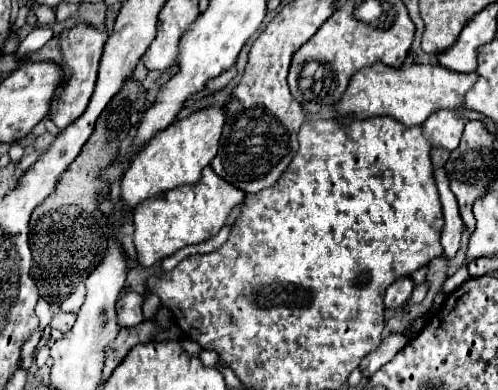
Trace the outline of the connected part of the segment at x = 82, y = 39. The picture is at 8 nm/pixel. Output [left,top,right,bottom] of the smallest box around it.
[28,24,108,130]

